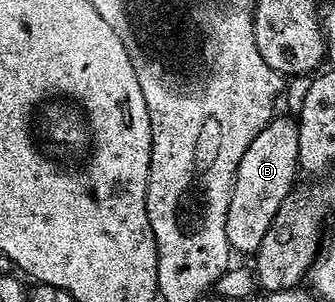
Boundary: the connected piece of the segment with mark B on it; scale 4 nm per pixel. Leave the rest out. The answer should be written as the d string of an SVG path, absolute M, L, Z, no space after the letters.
M282 114L275 115L274 119L264 126L264 130L260 130L260 134L252 138L234 175L226 215L226 233L230 247L235 253L253 254L258 251L260 242L264 242L264 234L268 234L280 206L295 187L294 175L299 175L299 172L298 125L291 117L289 120Z

